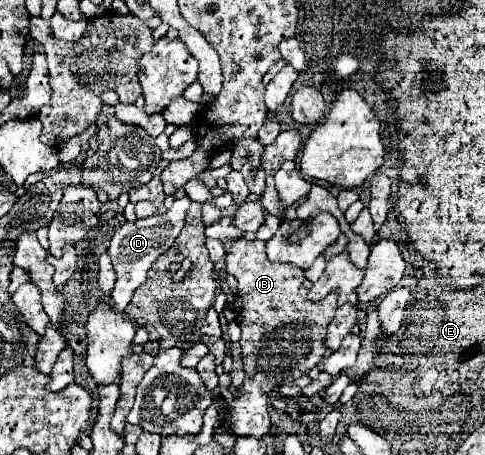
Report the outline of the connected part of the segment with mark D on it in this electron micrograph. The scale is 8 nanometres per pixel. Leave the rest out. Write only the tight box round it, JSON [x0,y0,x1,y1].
[109,196,191,312]

